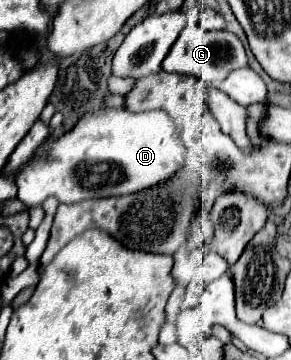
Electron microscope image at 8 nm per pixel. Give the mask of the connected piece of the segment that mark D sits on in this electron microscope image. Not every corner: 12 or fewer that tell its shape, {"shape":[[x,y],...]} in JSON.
{"shape":[[104,109],[46,139],[16,177],[38,207],[172,179],[184,145],[164,111]]}

